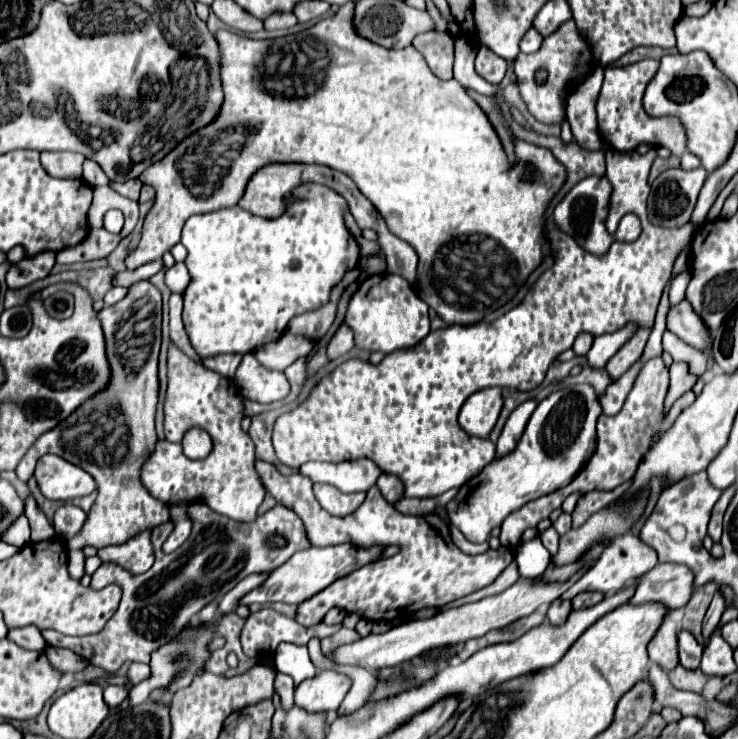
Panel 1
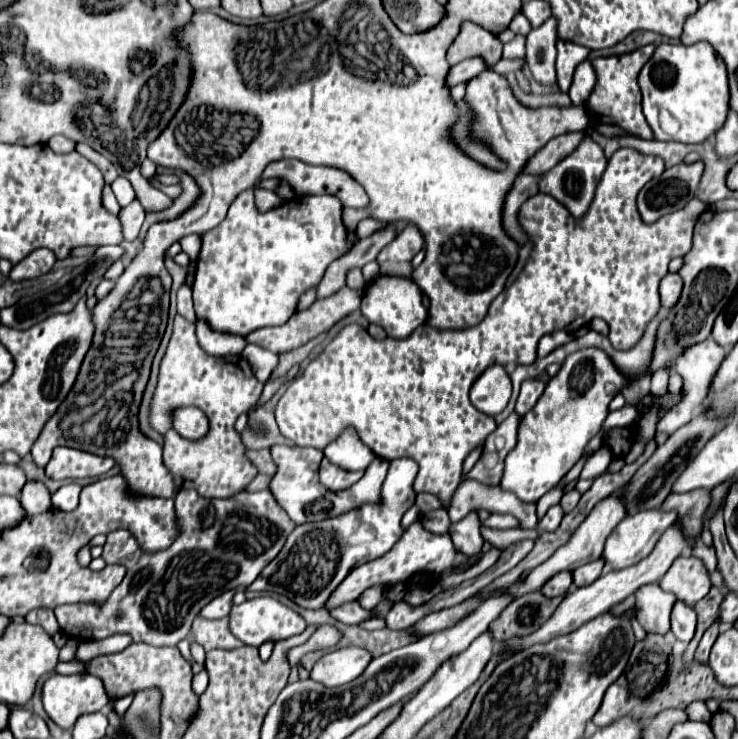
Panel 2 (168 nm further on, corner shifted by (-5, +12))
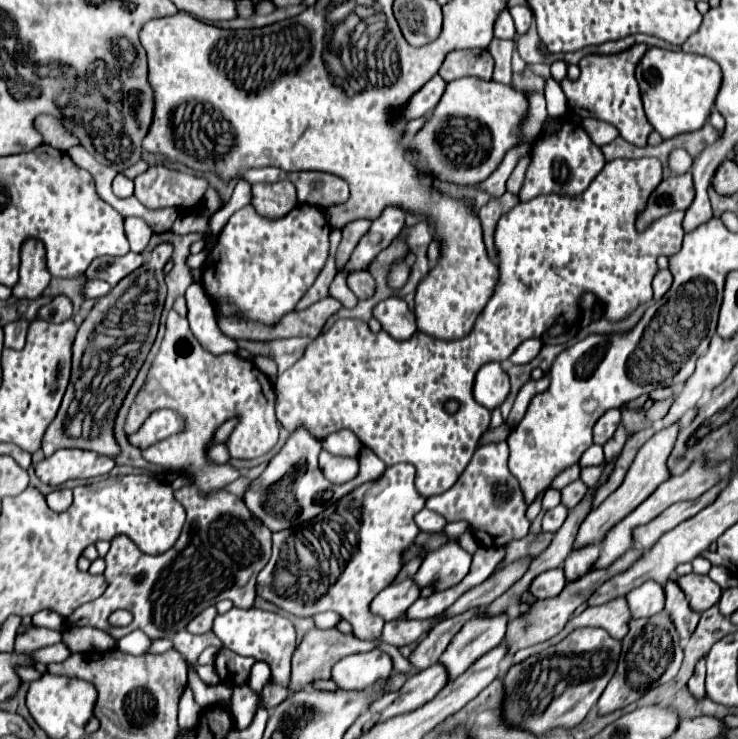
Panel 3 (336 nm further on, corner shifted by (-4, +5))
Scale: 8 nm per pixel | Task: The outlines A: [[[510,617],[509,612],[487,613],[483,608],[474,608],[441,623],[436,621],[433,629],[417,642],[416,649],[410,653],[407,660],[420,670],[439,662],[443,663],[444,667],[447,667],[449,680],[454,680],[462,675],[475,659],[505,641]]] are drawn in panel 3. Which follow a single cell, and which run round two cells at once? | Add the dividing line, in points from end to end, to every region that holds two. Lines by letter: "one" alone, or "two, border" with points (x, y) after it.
A: two, border (477, 608), (472, 616), (451, 637), (439, 656), (439, 661)

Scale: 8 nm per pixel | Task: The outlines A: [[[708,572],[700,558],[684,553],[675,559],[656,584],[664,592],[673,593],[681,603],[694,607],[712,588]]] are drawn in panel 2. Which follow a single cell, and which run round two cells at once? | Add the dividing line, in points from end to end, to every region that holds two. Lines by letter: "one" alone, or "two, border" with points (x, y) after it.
A: one

